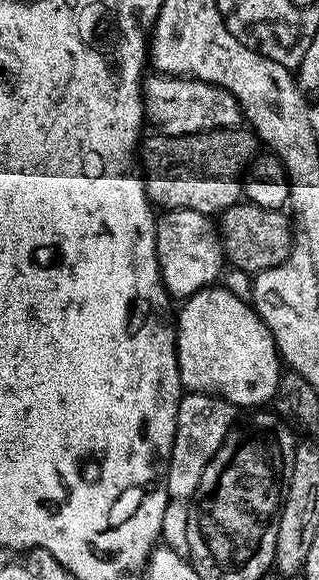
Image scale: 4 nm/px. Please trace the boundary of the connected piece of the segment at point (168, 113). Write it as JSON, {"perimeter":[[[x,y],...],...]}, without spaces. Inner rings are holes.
{"perimeter":[[[148,76],[143,83],[143,112],[146,120],[156,125],[155,129],[165,136],[193,135],[211,129],[233,129],[244,120],[239,100],[227,89],[211,85],[208,81],[197,81],[194,77]]]}

